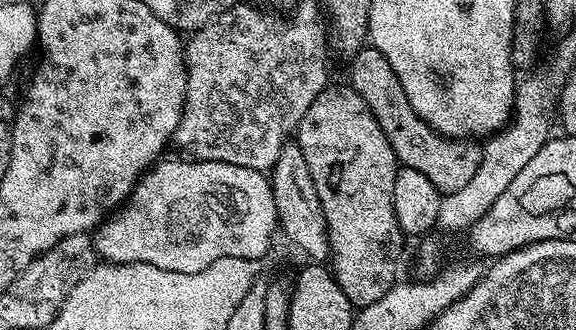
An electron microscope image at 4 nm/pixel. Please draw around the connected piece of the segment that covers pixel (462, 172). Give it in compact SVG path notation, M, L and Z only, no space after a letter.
M364 45L351 57L349 66L349 85L363 97L365 104L369 104L377 124L381 124L381 132L385 132L385 140L389 140L389 148L393 148L396 163L400 167L408 166L421 172L432 182L433 188L439 190L440 195L461 192L461 188L465 188L465 184L469 184L469 179L477 173L483 159L482 145L466 138L447 138L425 124L425 120L413 112L397 74L389 68L389 60L385 60L385 56L381 56L374 46Z

